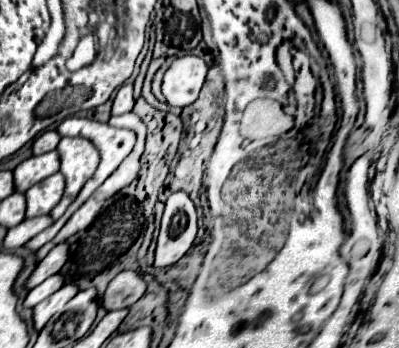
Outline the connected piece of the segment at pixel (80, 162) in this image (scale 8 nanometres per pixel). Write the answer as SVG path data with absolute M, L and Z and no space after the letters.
M61 138L57 150L61 156L61 174L65 176L67 186L61 202L51 210L53 220L63 216L67 206L75 200L83 184L95 174L99 166L99 150L95 150L93 142L89 142L87 138Z

